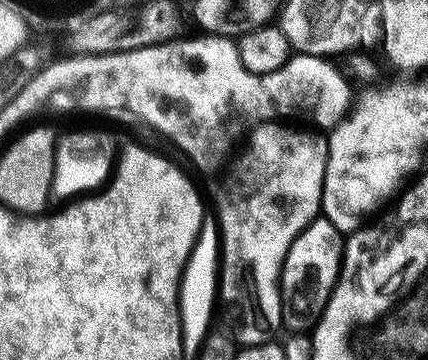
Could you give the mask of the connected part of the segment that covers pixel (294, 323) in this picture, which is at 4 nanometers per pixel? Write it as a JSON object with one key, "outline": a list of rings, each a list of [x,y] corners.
{"outline":[[[325,218],[312,221],[295,238],[282,263],[282,322],[290,330],[306,330],[322,315],[342,268],[344,236]]]}

